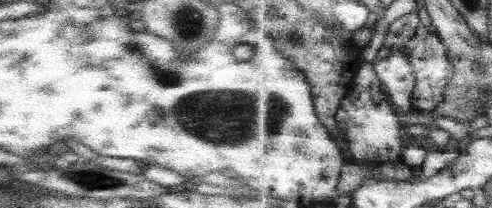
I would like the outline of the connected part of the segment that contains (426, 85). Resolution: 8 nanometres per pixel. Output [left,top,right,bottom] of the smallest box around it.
[407,39,454,114]

